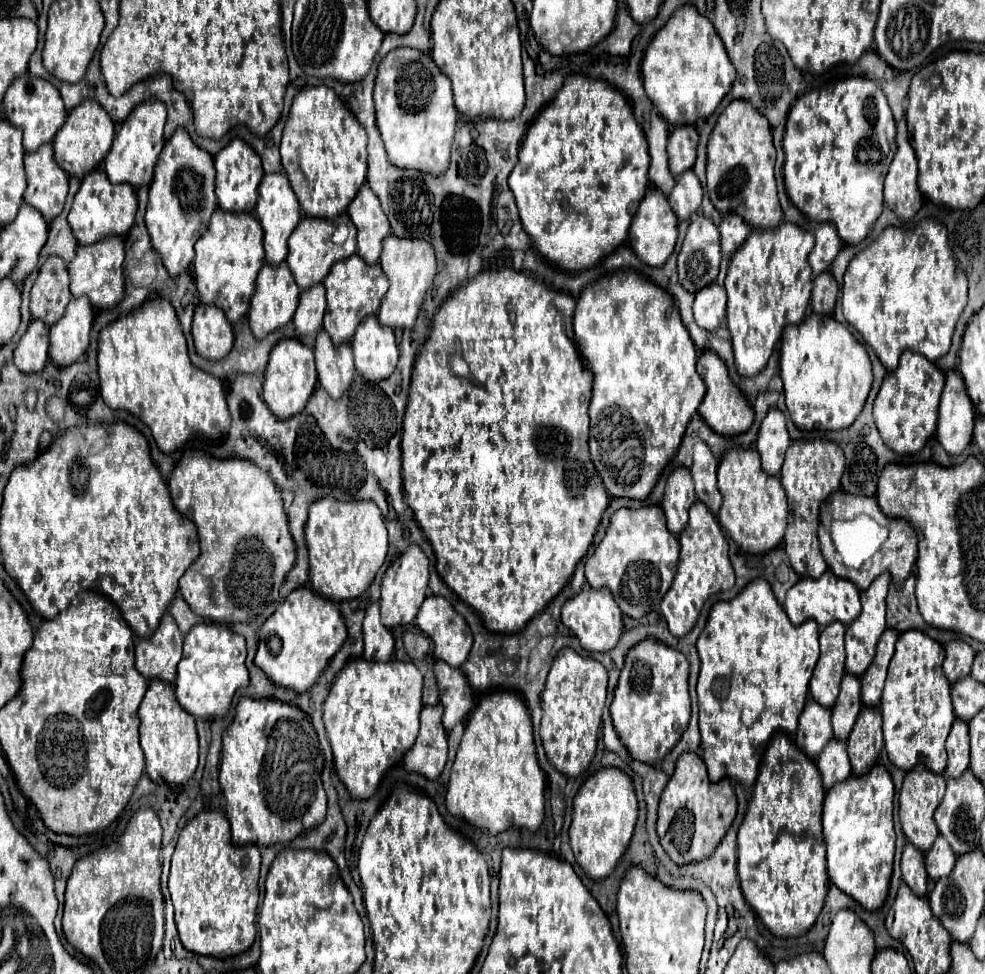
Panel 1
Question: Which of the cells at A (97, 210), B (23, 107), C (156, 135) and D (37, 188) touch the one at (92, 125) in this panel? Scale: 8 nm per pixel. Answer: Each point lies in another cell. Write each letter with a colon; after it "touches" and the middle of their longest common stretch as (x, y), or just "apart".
A: touches (91, 170)
B: touches (60, 127)
C: touches (110, 147)
D: touches (57, 162)

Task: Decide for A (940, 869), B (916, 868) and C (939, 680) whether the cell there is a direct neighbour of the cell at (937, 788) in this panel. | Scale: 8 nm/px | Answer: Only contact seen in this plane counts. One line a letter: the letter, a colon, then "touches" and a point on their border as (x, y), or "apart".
A: touches (932, 844)
B: touches (916, 847)
C: touches (926, 768)

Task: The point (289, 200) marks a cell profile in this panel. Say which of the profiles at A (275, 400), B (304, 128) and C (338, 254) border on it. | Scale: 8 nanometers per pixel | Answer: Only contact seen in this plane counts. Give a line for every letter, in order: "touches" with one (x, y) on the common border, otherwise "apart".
A: apart
B: touches (293, 191)
C: touches (289, 237)

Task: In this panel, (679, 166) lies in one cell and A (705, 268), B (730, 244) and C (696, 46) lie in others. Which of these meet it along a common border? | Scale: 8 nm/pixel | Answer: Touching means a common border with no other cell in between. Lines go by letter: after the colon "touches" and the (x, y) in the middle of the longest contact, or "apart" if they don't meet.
A: apart
B: apart
C: touches (684, 125)

